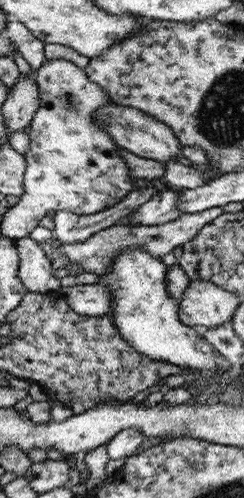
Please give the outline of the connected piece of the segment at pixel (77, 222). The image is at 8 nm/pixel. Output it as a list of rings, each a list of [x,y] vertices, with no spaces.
[[[136,188],[123,201],[97,214],[77,215],[61,211],[56,214],[54,239],[63,244],[85,242],[101,230],[119,224],[119,220],[133,214],[140,205],[158,194],[155,188]]]

